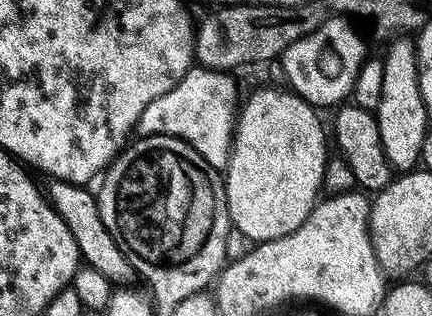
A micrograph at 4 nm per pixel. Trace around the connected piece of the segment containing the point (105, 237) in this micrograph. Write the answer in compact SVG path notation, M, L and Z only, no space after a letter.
M50 180L47 185L47 196L52 205L56 207L57 214L67 223L71 235L81 252L81 260L86 266L99 275L103 275L110 283L129 283L134 280L133 268L129 265L129 260L119 251L119 243L111 239L111 231L107 231L107 226L103 224L103 219L99 219L99 207L96 196L84 185L72 185L66 181Z

